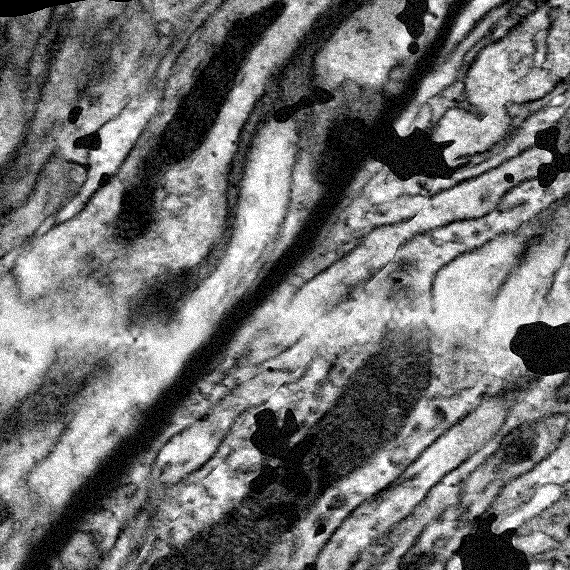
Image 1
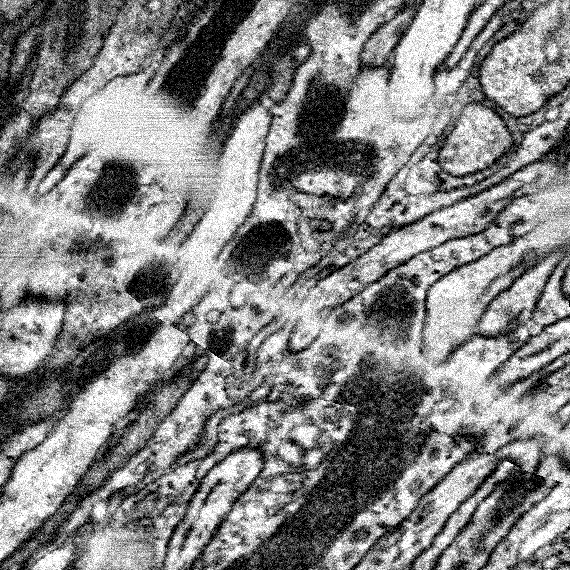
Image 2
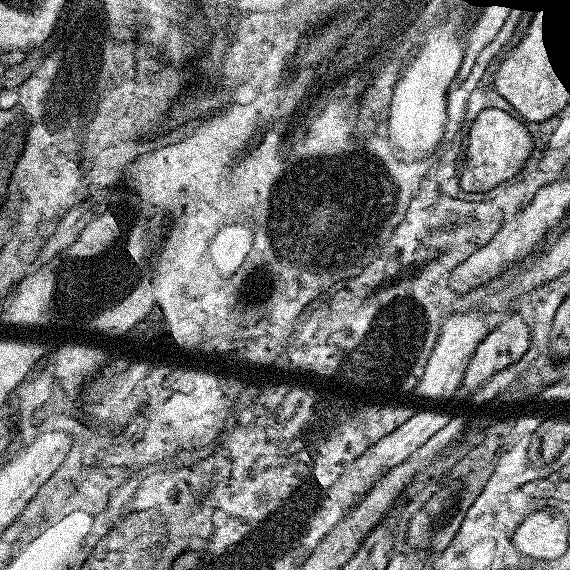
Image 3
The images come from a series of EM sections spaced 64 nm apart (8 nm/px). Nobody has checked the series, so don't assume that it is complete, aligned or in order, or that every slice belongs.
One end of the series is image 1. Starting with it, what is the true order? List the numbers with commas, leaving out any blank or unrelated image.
1, 2, 3

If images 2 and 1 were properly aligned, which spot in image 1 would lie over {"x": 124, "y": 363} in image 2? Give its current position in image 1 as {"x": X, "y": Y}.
{"x": 127, "y": 381}

